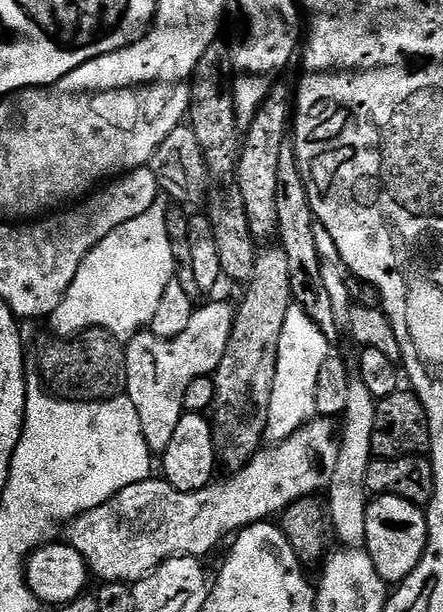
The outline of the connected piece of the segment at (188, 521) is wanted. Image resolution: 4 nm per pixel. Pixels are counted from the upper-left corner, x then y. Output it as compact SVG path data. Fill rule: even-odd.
M326 419L310 420L290 437L271 444L268 447L271 449L263 448L255 453L247 465L230 475L227 481L211 482L198 492L182 492L164 479L154 477L138 484L130 484L100 507L84 512L69 522L68 543L80 551L91 572L100 577L99 580L125 583L142 580L170 557L194 555L199 552L197 549L212 549L230 529L241 531L247 525L273 518L273 513L281 514L295 501L309 498L317 489L322 491L327 488L330 473L335 470L339 446L336 429L334 433L329 424L333 425Z

